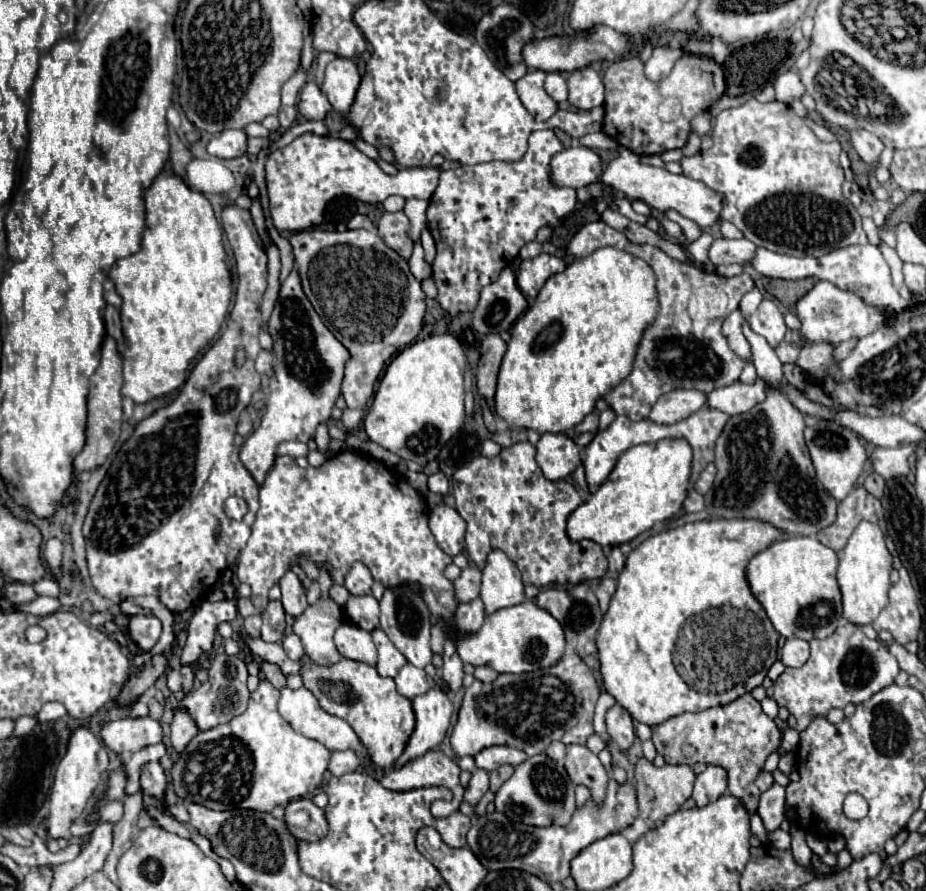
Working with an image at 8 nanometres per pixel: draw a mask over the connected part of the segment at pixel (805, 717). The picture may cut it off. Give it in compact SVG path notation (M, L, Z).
M845 622L825 640L811 640L811 656L801 668L785 668L775 680L775 702L797 718L797 730L805 730L811 718L827 716L831 708L861 704L881 688L893 684L899 674L895 656L881 640L869 640L857 624Z

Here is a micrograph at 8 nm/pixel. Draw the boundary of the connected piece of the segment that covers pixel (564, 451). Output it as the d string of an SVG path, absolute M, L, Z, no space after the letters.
M543 434L537 442L537 464L545 478L563 480L579 464L579 448L567 434Z

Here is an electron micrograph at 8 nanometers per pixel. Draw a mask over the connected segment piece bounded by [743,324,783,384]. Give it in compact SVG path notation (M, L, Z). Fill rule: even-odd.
M743 326L743 334L751 344L751 352L753 352L753 364L757 368L757 374L761 378L765 378L767 382L775 384L777 380L783 378L783 370L781 370L781 360L777 358L775 350L765 342L765 338L761 338L759 334L753 334L749 330L749 326Z

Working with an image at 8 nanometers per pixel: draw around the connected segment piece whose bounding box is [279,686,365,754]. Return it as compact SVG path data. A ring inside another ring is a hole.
M285 686L285 688L281 690L279 714L291 724L291 728L293 728L295 732L299 732L299 734L303 734L303 736L307 736L307 738L311 738L311 740L321 742L321 744L327 746L329 750L349 750L349 748L351 748L351 750L357 750L357 754L365 754L365 748L361 746L361 742L359 742L357 734L353 732L353 728L351 728L345 720L327 714L327 712L319 706L317 698L315 698L305 686L301 686L301 688L297 688L297 690L291 690L291 688Z

